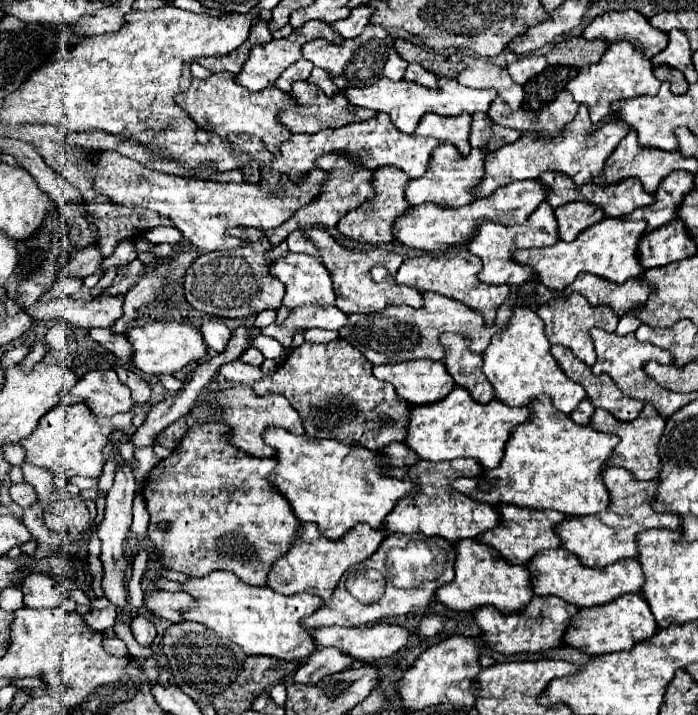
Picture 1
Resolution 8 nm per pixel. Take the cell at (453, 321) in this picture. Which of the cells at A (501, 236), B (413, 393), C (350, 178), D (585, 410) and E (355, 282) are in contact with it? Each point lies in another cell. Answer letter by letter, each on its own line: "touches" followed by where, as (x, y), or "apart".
A: apart
B: touches (409, 361)
C: apart
D: apart
E: touches (392, 305)

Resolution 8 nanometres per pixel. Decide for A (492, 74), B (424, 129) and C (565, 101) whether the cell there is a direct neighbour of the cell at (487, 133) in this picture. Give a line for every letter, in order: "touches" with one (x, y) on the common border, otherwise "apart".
A: apart
B: touches (469, 132)
C: touches (502, 125)

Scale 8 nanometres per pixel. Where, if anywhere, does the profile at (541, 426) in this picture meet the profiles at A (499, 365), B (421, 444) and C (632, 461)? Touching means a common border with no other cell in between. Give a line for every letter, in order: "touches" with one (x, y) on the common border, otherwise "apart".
A: touches (552, 403)
B: touches (511, 438)
C: touches (608, 432)

